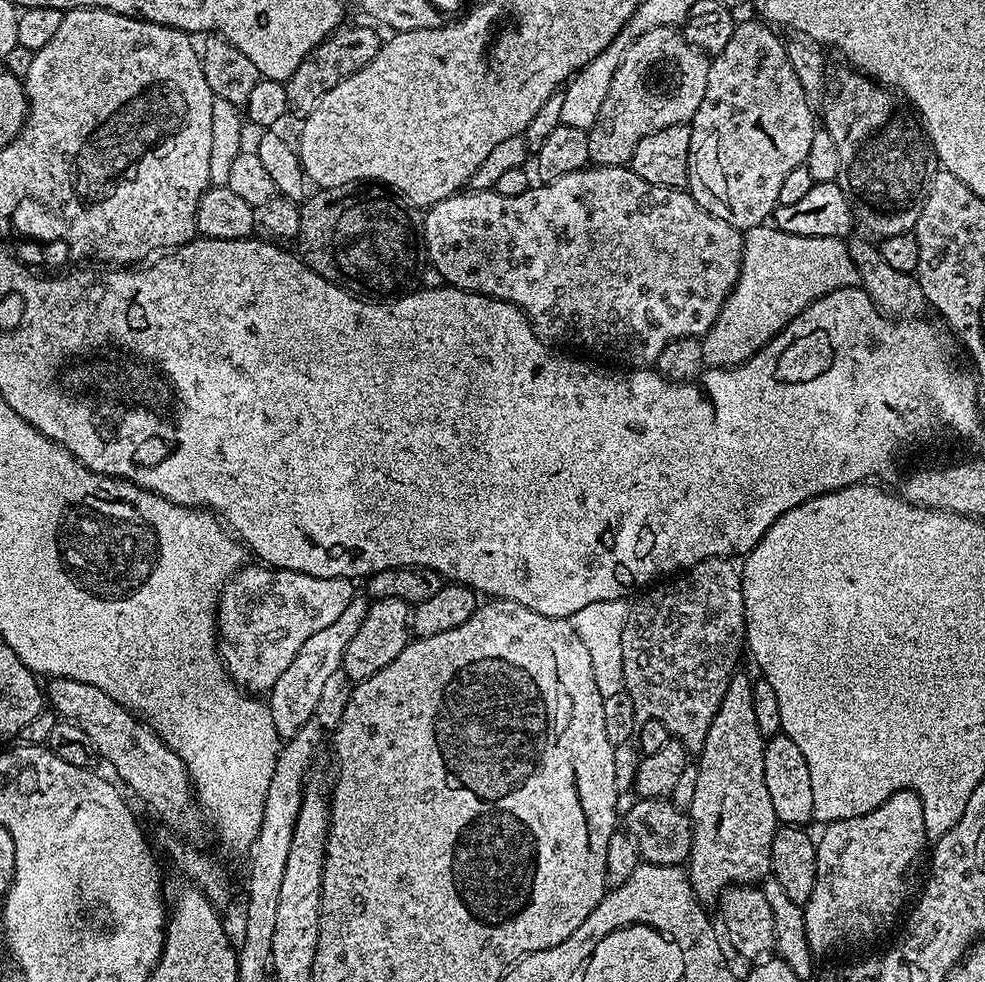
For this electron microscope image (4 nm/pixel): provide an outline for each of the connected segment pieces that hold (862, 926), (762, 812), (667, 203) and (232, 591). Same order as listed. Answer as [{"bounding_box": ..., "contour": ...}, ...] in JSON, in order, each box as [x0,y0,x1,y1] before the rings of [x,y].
[{"bounding_box":[803,790,929,954],"contour":[[[911,790],[893,792],[874,810],[858,818],[834,822],[823,831],[816,840],[818,874],[814,894],[810,894],[807,904],[803,905],[808,951],[813,954],[832,952],[843,944],[856,944],[859,940],[872,940],[896,915],[899,917],[917,887],[916,871],[920,868],[920,859],[926,856],[924,840],[929,839],[920,795]]]},{"bounding_box":[686,674,778,902],"contour":[[[741,674],[732,677],[706,734],[704,748],[698,753],[698,784],[694,786],[694,802],[690,802],[686,810],[692,822],[692,849],[688,852],[686,871],[696,899],[701,902],[719,901],[728,888],[759,885],[772,870],[772,843],[778,821],[770,803],[770,794],[766,791],[766,738],[758,730],[754,718],[752,685],[753,681]]]},{"bounding_box":[422,166,744,368],"contour":[[[585,166],[557,180],[541,183],[539,186],[541,188],[529,186],[522,194],[513,196],[503,196],[495,190],[461,190],[456,195],[447,196],[446,199],[431,205],[423,213],[425,216],[422,248],[423,251],[424,248],[428,251],[427,263],[438,268],[445,285],[510,302],[514,307],[522,309],[532,324],[532,329],[545,340],[560,346],[573,344],[576,348],[585,348],[586,351],[593,352],[593,354],[588,353],[593,357],[609,356],[612,359],[609,361],[619,362],[632,368],[647,368],[655,365],[662,350],[666,350],[670,342],[681,340],[683,336],[696,338],[706,336],[718,318],[724,300],[739,278],[744,237],[737,228],[699,208],[692,195],[685,189],[654,186],[638,178],[638,174],[634,174],[628,166]]]},{"bounding_box":[218,567,354,694],"contour":[[[255,567],[241,568],[229,581],[218,605],[218,620],[222,625],[222,659],[225,668],[241,685],[248,684],[249,693],[268,694],[278,682],[278,678],[282,678],[286,666],[294,662],[304,643],[310,638],[327,633],[327,628],[335,629],[344,619],[354,598],[354,584],[344,578],[314,578],[310,574],[281,568]]]}]

